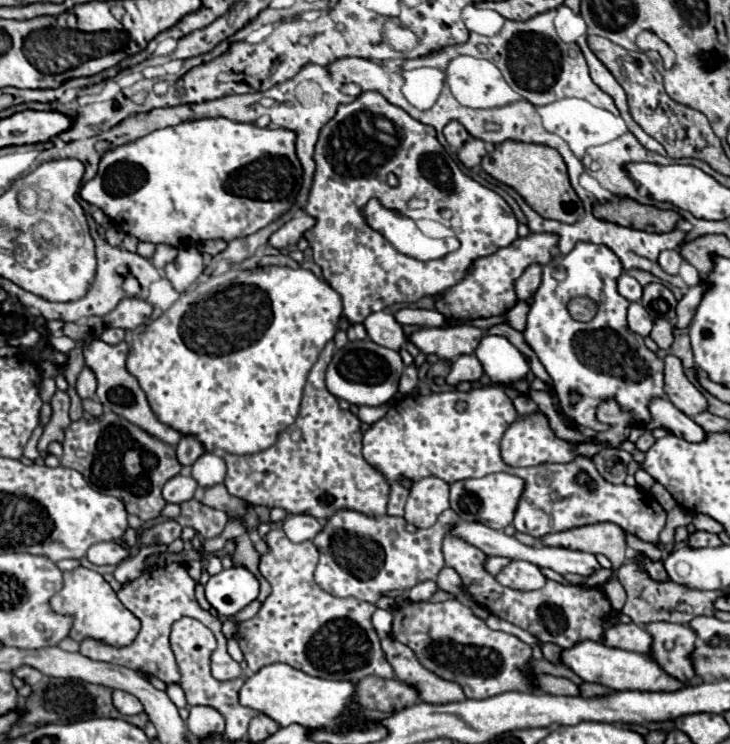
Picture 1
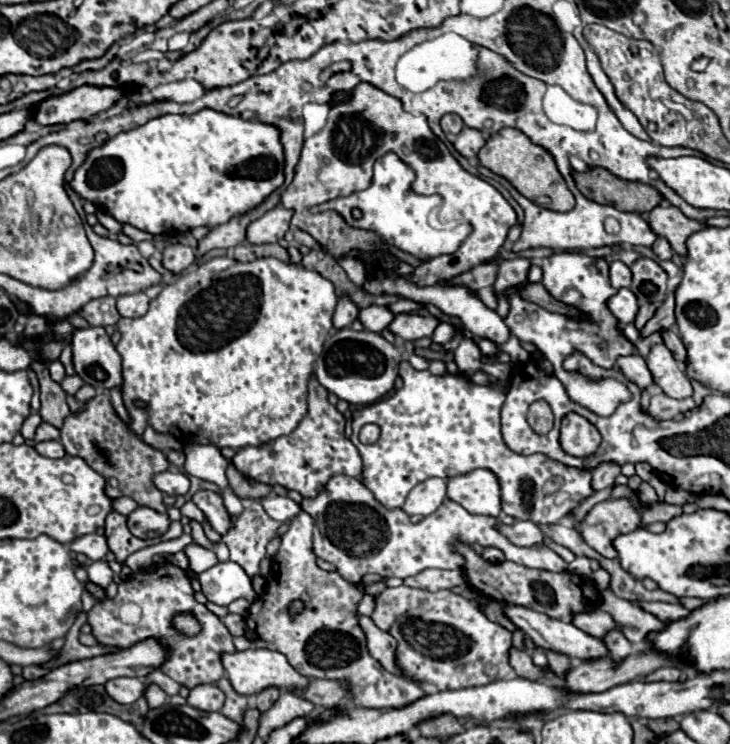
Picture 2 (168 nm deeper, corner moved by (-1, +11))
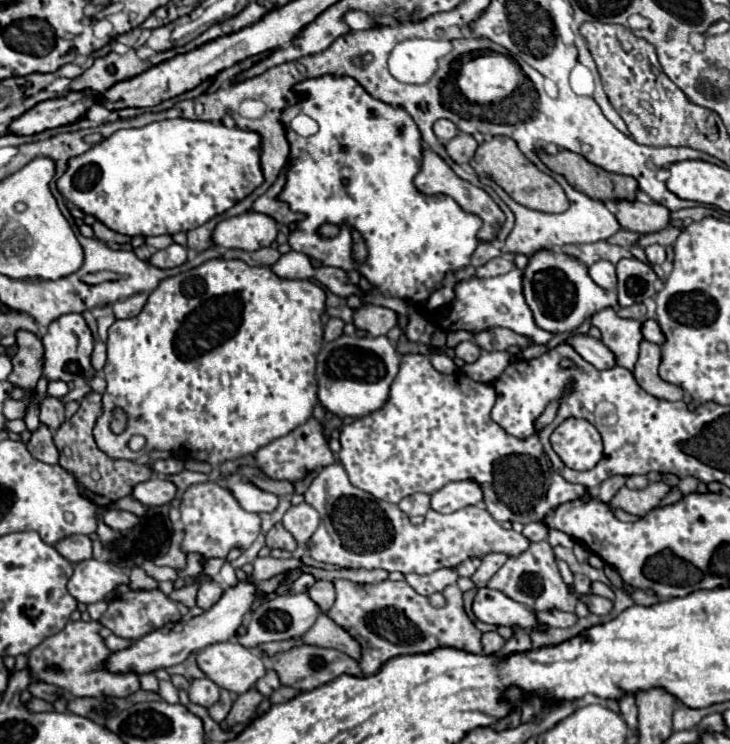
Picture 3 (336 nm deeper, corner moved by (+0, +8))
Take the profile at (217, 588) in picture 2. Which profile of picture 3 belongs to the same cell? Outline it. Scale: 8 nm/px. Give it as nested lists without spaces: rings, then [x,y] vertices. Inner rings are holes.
[[[203,581],[197,591],[197,607],[207,611],[209,607],[213,607],[213,603],[217,603],[221,595],[223,595],[223,589],[215,581]]]

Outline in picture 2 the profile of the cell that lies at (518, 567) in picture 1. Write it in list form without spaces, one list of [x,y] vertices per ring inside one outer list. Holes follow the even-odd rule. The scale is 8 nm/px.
[[[344,474],[332,476],[324,492],[320,492],[314,500],[302,500],[302,510],[314,518],[314,524],[322,536],[322,544],[314,546],[314,554],[334,564],[338,574],[352,584],[360,584],[366,574],[380,574],[382,578],[408,578],[426,568],[462,568],[464,560],[452,548],[454,538],[468,544],[478,542],[480,546],[496,546],[504,552],[506,560],[528,568],[550,572],[564,572],[568,568],[568,564],[546,546],[520,548],[510,544],[496,530],[496,518],[474,516],[448,498],[436,512],[418,524],[412,524],[404,510],[374,510],[374,494],[360,494],[360,482]]]

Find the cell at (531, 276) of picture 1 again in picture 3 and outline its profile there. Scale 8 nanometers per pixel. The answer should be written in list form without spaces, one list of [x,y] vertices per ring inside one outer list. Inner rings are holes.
[[[493,257],[485,265],[477,267],[477,277],[497,277],[503,273],[509,273],[513,269],[513,261],[505,257]]]

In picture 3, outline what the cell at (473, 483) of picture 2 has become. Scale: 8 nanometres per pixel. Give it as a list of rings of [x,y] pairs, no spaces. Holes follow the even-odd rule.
[[[455,481],[431,495],[431,509],[439,513],[453,513],[467,505],[483,501],[481,487],[475,481]]]

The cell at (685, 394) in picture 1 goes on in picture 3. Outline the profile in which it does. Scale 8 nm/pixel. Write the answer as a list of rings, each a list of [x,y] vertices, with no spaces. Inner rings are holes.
[[[641,341],[641,351],[639,351],[639,359],[635,363],[633,375],[637,379],[637,383],[651,395],[665,399],[665,401],[681,401],[683,399],[683,389],[671,383],[665,383],[659,379],[657,375],[657,367],[661,361],[661,349],[655,343],[649,341]]]

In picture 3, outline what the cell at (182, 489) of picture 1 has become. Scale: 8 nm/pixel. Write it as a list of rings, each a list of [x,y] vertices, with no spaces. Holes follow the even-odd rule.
[[[151,477],[149,481],[139,483],[133,493],[133,499],[137,499],[143,505],[169,505],[175,497],[175,485],[163,477]]]

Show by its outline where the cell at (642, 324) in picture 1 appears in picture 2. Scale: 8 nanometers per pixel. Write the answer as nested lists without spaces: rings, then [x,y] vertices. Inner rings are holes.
[[[620,288],[618,294],[608,300],[608,306],[610,306],[612,314],[618,318],[618,322],[630,324],[630,322],[636,320],[638,300],[636,300],[636,296],[628,288]]]

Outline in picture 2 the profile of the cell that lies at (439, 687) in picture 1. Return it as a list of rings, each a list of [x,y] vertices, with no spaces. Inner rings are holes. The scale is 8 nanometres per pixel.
[[[360,616],[360,626],[366,632],[368,638],[368,650],[370,654],[392,674],[402,676],[402,672],[398,672],[398,664],[394,664],[394,652],[398,642],[394,640],[394,636],[390,636],[390,632],[380,630],[374,620],[370,620],[370,616]]]

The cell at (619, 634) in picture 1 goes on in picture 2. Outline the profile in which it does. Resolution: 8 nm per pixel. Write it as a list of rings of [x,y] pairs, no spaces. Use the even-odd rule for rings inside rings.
[[[594,608],[590,612],[574,616],[572,624],[590,636],[596,636],[596,638],[602,638],[612,630],[620,630],[618,624],[614,624],[614,618],[608,612],[602,612],[600,608]]]

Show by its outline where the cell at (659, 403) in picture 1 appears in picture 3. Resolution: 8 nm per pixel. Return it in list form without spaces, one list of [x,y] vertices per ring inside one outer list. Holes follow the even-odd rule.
[[[575,333],[565,339],[567,345],[571,345],[587,363],[591,363],[597,369],[609,369],[615,367],[615,355],[603,345],[601,339],[595,339],[587,333]]]

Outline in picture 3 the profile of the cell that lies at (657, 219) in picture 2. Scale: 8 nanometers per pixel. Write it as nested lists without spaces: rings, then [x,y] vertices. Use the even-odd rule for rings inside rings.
[[[615,201],[617,221],[623,229],[637,233],[655,233],[669,225],[669,209],[659,203]]]

